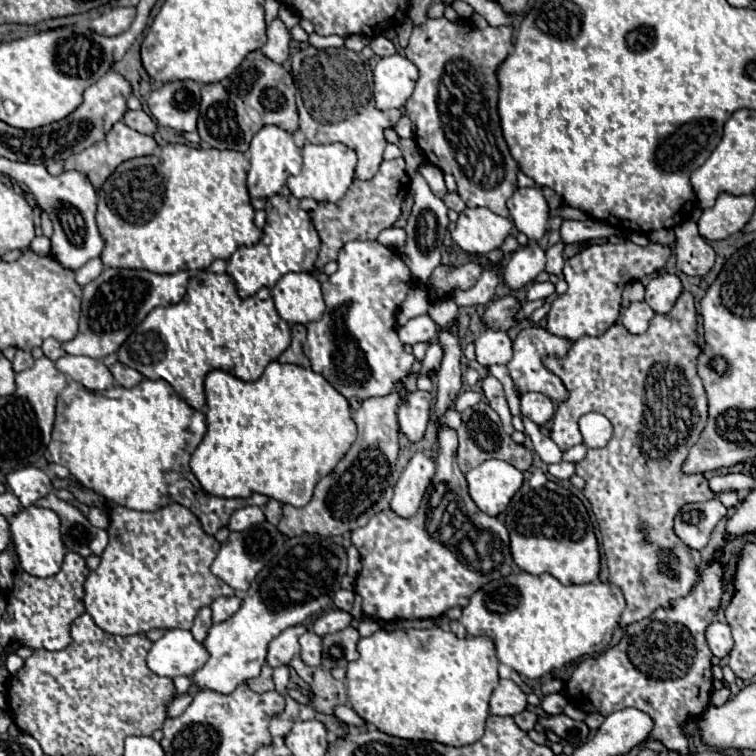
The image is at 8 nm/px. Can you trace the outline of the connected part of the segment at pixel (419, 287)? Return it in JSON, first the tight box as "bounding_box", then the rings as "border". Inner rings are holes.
{"bounding_box":[398,284,430,326],"border":[[[414,284],[406,296],[406,300],[400,306],[400,314],[398,314],[398,326],[404,326],[410,318],[424,314],[428,310],[430,302],[428,302],[428,292],[424,284]]]}

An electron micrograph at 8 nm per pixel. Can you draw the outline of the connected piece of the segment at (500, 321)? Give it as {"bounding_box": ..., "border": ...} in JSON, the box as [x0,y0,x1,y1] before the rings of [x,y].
{"bounding_box":[484,296,520,330],"border":[[[506,296],[502,300],[488,304],[486,314],[484,314],[486,326],[494,330],[510,330],[512,326],[518,324],[514,320],[514,314],[518,312],[518,308],[520,308],[520,302],[514,296]]]}

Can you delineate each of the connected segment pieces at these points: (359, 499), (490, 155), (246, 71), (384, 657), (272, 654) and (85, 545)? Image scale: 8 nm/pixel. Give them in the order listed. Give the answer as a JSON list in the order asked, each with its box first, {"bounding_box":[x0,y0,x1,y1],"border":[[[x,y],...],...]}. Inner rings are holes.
[{"bounding_box":[278,388,400,536],"border":[[[400,388],[382,398],[368,398],[362,402],[360,410],[352,414],[354,424],[358,426],[358,438],[350,446],[348,454],[338,462],[338,466],[324,476],[312,500],[304,508],[284,504],[284,516],[278,524],[278,530],[286,536],[298,536],[302,532],[320,534],[320,536],[338,536],[358,526],[364,526],[378,510],[390,506],[392,490],[398,480],[396,460],[398,460],[398,420],[396,406],[400,400]]]},{"bounding_box":[404,18,520,216],"border":[[[448,18],[426,20],[416,26],[410,36],[410,44],[406,48],[406,58],[418,66],[420,78],[408,102],[404,104],[406,116],[416,124],[416,144],[424,152],[426,160],[438,166],[442,172],[450,172],[458,184],[458,196],[466,206],[484,206],[500,216],[508,216],[506,200],[514,194],[516,172],[520,170],[516,160],[512,158],[502,132],[500,118],[496,114],[498,102],[498,80],[496,68],[512,50],[512,28],[510,26],[486,26],[476,28],[468,20],[450,22]]]},{"bounding_box":[198,50,298,152],"border":[[[260,50],[250,52],[228,78],[202,86],[198,134],[200,140],[218,150],[248,152],[252,136],[264,126],[278,126],[290,134],[298,130],[296,86],[284,66],[266,58]]]},{"bounding_box":[346,628,498,746],"border":[[[432,628],[432,630],[378,630],[368,638],[360,638],[358,640],[358,660],[350,662],[346,668],[346,692],[348,692],[348,700],[352,704],[352,708],[356,710],[356,714],[360,718],[364,718],[368,724],[376,726],[378,730],[396,736],[396,738],[406,738],[406,740],[436,740],[448,746],[468,746],[474,744],[482,738],[484,734],[484,722],[490,714],[488,710],[488,700],[490,694],[494,690],[494,686],[498,686],[498,656],[496,656],[496,648],[494,642],[490,642],[490,638],[486,636],[466,636],[466,638],[458,638],[452,632],[446,632],[442,628]]]},{"bounding_box":[266,626,300,668],"border":[[[292,626],[292,628],[286,628],[280,636],[276,636],[268,644],[266,662],[272,668],[282,666],[282,664],[290,664],[290,660],[300,654],[300,650],[298,650],[298,634],[300,634],[298,626]]]},{"bounding_box":[36,494,108,558],"border":[[[48,494],[40,498],[36,506],[50,508],[60,516],[60,532],[62,532],[62,542],[66,550],[76,552],[82,558],[88,558],[90,554],[100,556],[102,550],[106,548],[106,542],[108,542],[106,530],[94,528],[86,520],[86,516],[78,508],[74,508],[70,502],[64,502],[54,494]]]}]

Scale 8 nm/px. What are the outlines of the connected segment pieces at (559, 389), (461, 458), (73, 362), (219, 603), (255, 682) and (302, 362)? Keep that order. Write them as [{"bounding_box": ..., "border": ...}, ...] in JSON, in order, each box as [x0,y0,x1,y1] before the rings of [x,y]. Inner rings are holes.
[{"bounding_box":[506,324,570,402],"border":[[[534,324],[534,326],[528,326],[524,330],[518,332],[516,340],[514,340],[514,358],[506,364],[508,372],[510,372],[510,378],[514,382],[514,390],[518,394],[524,394],[524,392],[540,392],[544,396],[548,396],[550,400],[558,400],[558,402],[564,402],[568,398],[568,390],[566,386],[562,384],[562,380],[552,374],[544,364],[542,364],[542,358],[544,356],[556,356],[556,358],[562,358],[566,356],[566,348],[570,350],[570,340],[568,338],[562,338],[562,336],[554,336],[550,334],[546,328]]]},{"bounding_box":[456,402,532,474],"border":[[[480,402],[472,408],[466,408],[462,412],[462,426],[458,428],[458,440],[460,440],[460,446],[458,446],[458,454],[456,454],[456,460],[458,460],[458,466],[460,470],[466,474],[468,470],[476,468],[478,464],[482,464],[484,460],[490,460],[490,458],[498,458],[498,460],[504,460],[512,466],[516,466],[518,470],[528,470],[530,464],[532,464],[532,452],[522,446],[522,444],[516,444],[504,430],[502,430],[502,422],[498,418],[498,414],[486,404],[486,402]]]},{"bounding_box":[56,354,114,392],"border":[[[66,354],[60,360],[56,360],[56,368],[68,374],[72,380],[80,382],[84,388],[94,390],[94,392],[108,390],[114,384],[114,376],[104,366],[104,362],[88,358],[88,356]]]},{"bounding_box":[210,596,240,624],"border":[[[222,596],[222,598],[216,598],[212,604],[210,604],[210,610],[212,610],[212,622],[218,624],[218,622],[224,622],[226,618],[230,618],[230,614],[234,614],[234,610],[238,610],[240,606],[240,598],[238,596]]]},{"bounding_box":[246,666,274,692],"border":[[[262,666],[262,674],[258,678],[252,678],[246,682],[250,686],[250,690],[254,692],[268,692],[274,690],[274,682],[272,682],[272,668],[270,666]]]},{"bounding_box":[278,338,310,368],"border":[[[294,338],[294,342],[288,346],[288,350],[286,350],[278,360],[280,360],[280,362],[298,364],[298,366],[304,366],[304,368],[308,368],[308,366],[310,366],[308,358],[306,358],[306,356],[304,356],[304,352],[302,352],[302,342],[298,342],[296,338]]]}]

